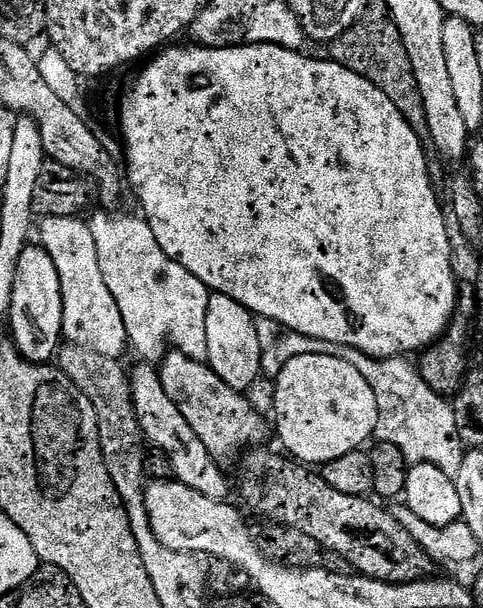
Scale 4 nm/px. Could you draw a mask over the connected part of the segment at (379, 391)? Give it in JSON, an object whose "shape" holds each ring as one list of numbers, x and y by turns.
{"shape":[[284,334,273,348,263,349,260,366,265,377,275,378,280,368,290,358,302,354,326,354,328,356,341,356,366,382,370,382,370,390,374,390,374,398,378,402,378,422,374,433,377,441,398,446,406,458,436,458,432,456,452,456,458,449,456,434,456,415,451,403,440,396,426,382,422,382,415,363,407,364,400,356,389,356,385,360,376,360,373,356,362,354,353,348,341,344,331,344,315,340,309,336]]}

